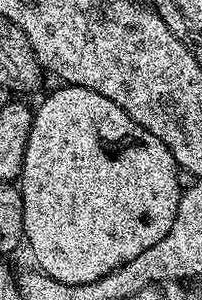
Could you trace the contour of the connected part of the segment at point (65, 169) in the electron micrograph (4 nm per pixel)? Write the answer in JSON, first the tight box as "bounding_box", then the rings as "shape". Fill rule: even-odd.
{"bounding_box":[19,84,183,284],"shape":[[[74,84],[57,87],[61,88],[55,89],[41,105],[33,108],[31,134],[27,138],[27,150],[23,154],[23,166],[19,177],[19,187],[23,198],[23,230],[25,231],[23,240],[27,248],[29,244],[34,258],[37,259],[36,267],[46,276],[68,284],[95,282],[111,274],[111,270],[131,262],[131,258],[139,258],[143,250],[155,246],[155,242],[159,242],[159,238],[163,238],[163,234],[171,230],[171,222],[175,222],[175,214],[179,210],[183,189],[177,177],[179,169],[171,150],[167,150],[167,146],[163,146],[163,142],[159,142],[155,134],[143,130],[143,126],[139,126],[139,122],[131,119],[122,108],[115,106],[111,98],[103,98],[103,94],[95,94],[95,90],[87,90],[83,86]]]}

